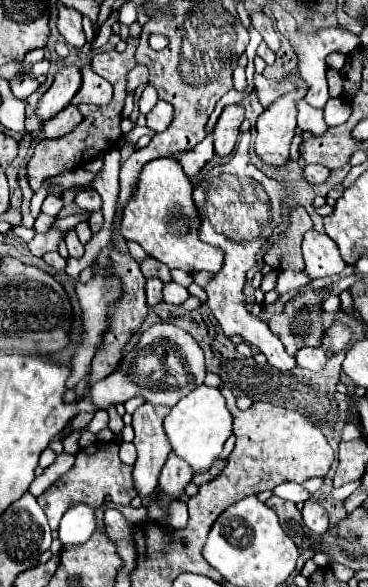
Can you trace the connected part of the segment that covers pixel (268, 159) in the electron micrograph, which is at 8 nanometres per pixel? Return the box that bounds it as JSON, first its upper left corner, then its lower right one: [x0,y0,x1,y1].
[254,71,308,167]

